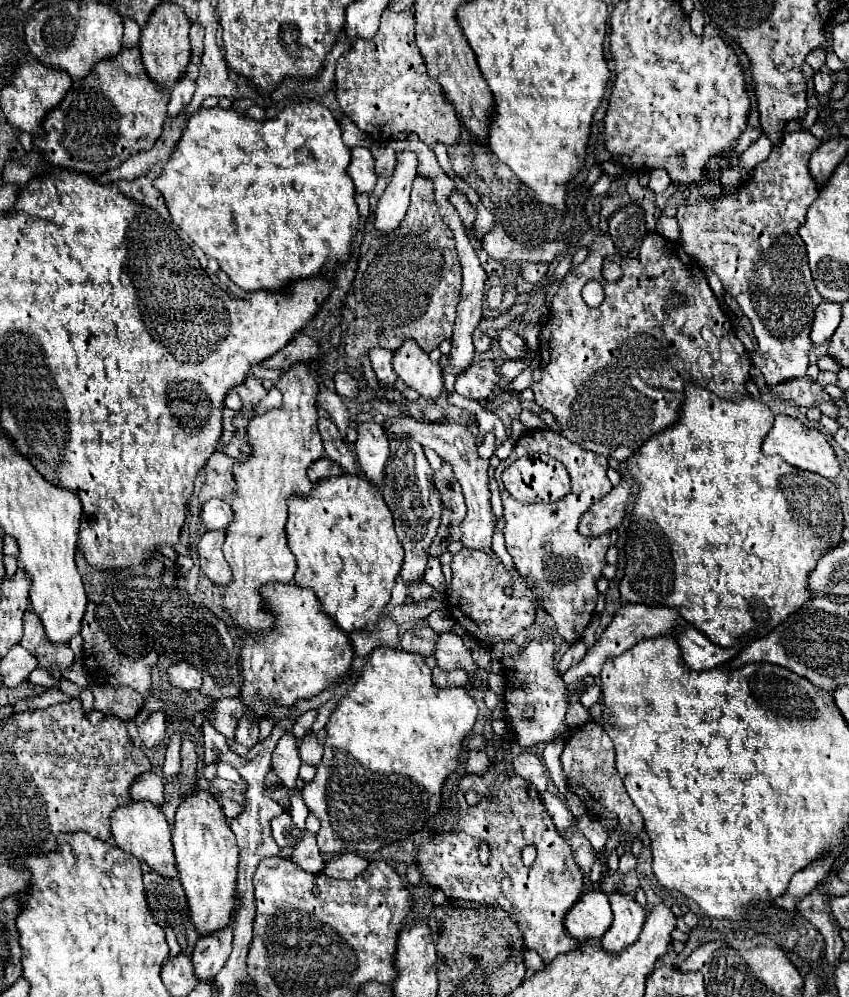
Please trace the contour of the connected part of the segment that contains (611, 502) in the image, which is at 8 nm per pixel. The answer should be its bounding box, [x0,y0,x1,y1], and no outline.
[579,480,631,536]

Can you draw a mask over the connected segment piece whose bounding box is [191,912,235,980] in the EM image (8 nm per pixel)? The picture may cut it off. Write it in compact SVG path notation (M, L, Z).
M235 912L225 928L221 928L219 932L205 934L197 940L191 962L195 966L195 974L199 976L199 980L213 980L217 972L225 966L231 954L233 922L235 922Z

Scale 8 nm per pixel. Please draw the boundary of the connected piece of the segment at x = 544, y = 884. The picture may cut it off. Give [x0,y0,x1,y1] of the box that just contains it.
[417,762,583,964]

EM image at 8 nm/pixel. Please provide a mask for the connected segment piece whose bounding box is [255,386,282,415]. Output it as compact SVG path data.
M273 386L267 396L265 396L265 398L261 400L257 406L255 406L255 412L257 415L262 415L271 408L280 407L281 404L282 394L276 387Z

